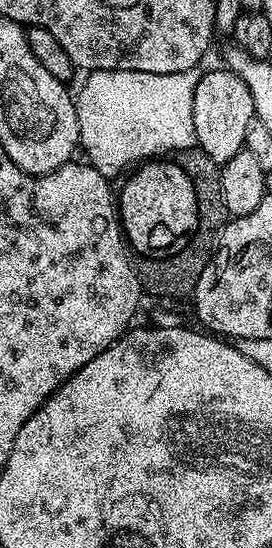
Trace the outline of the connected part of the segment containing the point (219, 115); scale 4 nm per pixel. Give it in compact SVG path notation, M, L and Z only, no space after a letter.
M220 68L220 70L207 70L203 79L197 84L197 92L193 92L193 128L195 129L195 140L200 150L205 151L213 161L217 163L228 162L237 156L239 150L245 147L245 132L249 132L249 124L255 118L255 105L253 96L241 80L231 70Z

